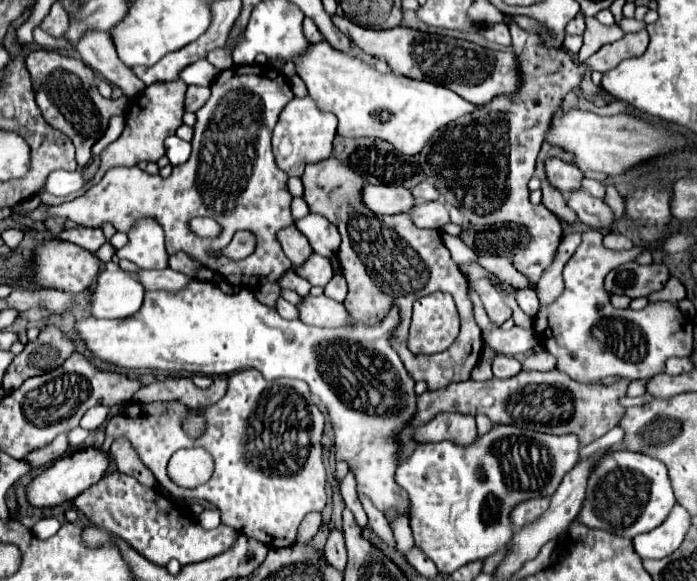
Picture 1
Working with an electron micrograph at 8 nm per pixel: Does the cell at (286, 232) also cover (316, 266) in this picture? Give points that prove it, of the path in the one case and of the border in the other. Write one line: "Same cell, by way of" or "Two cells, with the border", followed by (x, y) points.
Two cells, with the border (296, 272), (298, 271), (298, 268), (302, 267), (302, 264), (306, 263), (306, 260), (309, 260), (309, 257), (314, 252)

